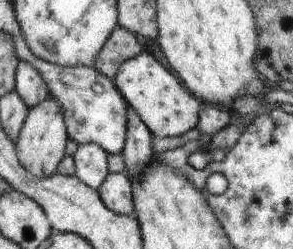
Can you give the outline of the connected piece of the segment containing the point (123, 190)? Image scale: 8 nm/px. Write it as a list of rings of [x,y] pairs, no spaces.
[[[109,172],[97,193],[101,196],[101,201],[103,201],[105,207],[113,211],[113,213],[135,218],[133,187],[131,187],[130,179],[125,172]]]

